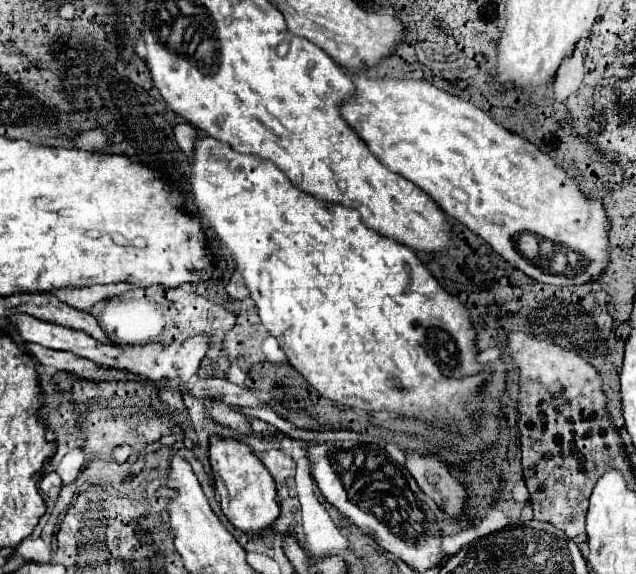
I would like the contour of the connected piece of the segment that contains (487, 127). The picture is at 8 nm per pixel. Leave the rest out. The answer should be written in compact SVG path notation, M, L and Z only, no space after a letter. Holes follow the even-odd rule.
M355 73L351 75L351 81L355 85L355 95L343 101L341 117L367 143L369 151L393 173L399 173L401 177L415 183L421 191L425 191L447 215L455 217L473 233L483 237L505 261L521 269L525 275L553 285L587 283L589 279L593 281L601 275L607 265L609 253L609 221L601 203L585 199L573 179L569 179L565 171L557 167L533 143L499 127L487 113L483 113L469 101L449 95L447 91L441 91L423 79L373 79ZM521 233L541 235L545 239L559 241L567 249L577 251L585 261L583 271L573 277L567 277L541 271L539 267L531 265L529 259L525 259L525 255L517 249L517 239Z

